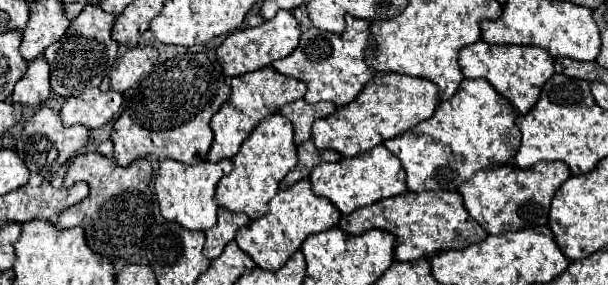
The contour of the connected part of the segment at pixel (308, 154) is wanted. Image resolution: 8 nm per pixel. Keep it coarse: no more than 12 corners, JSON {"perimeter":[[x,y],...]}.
{"perimeter":[[312,140],[298,146],[298,164],[288,174],[296,182],[322,162],[338,162],[334,150],[318,150]]}

